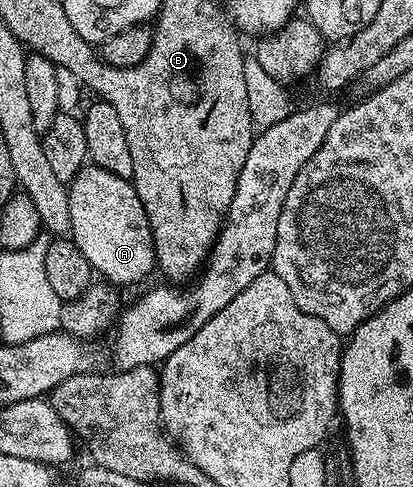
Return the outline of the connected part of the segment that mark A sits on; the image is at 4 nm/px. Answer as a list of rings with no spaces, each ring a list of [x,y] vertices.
[[[87,164],[68,183],[70,239],[99,275],[115,284],[135,284],[156,267],[153,235],[143,202],[132,181]]]

